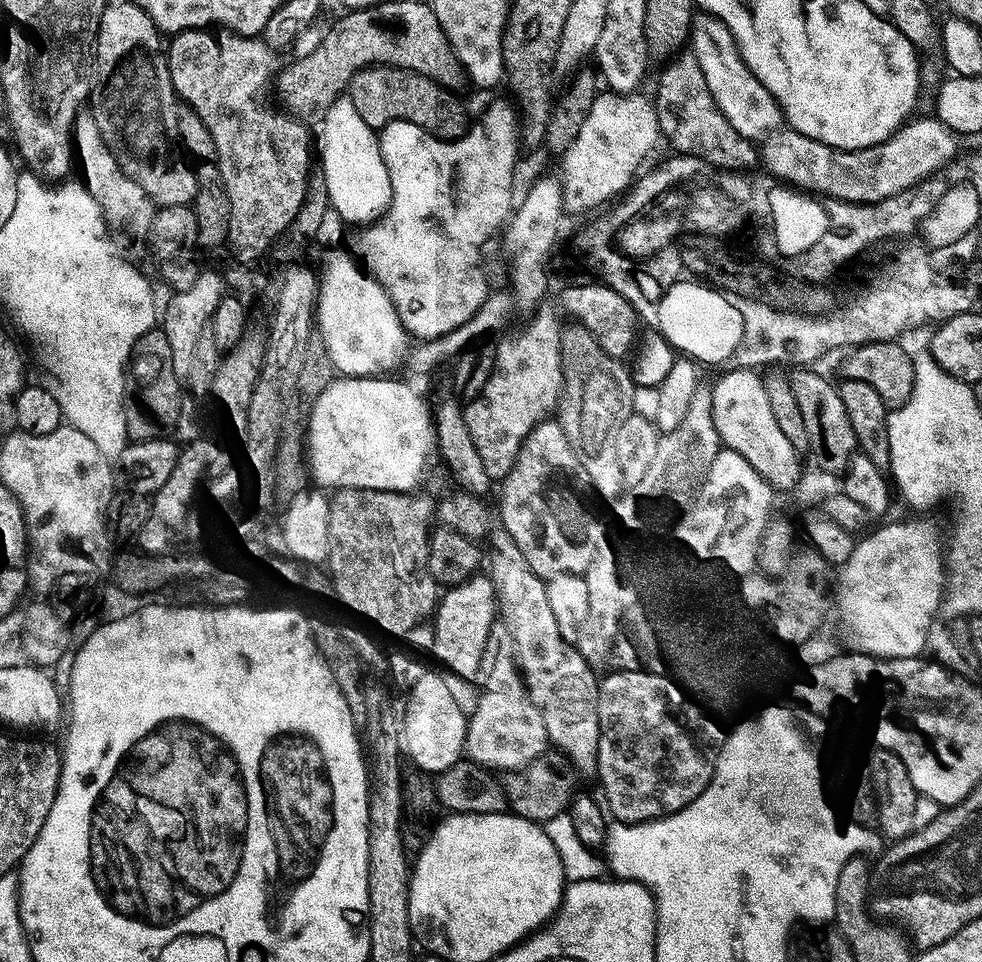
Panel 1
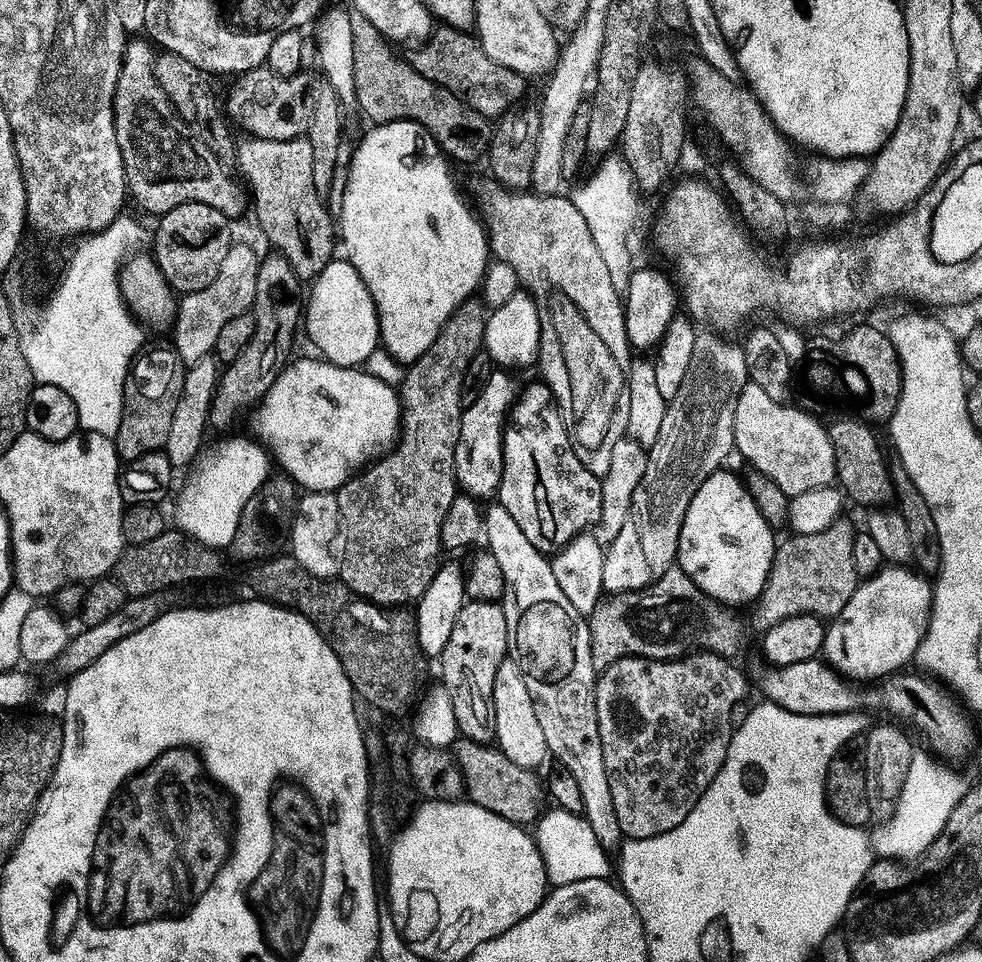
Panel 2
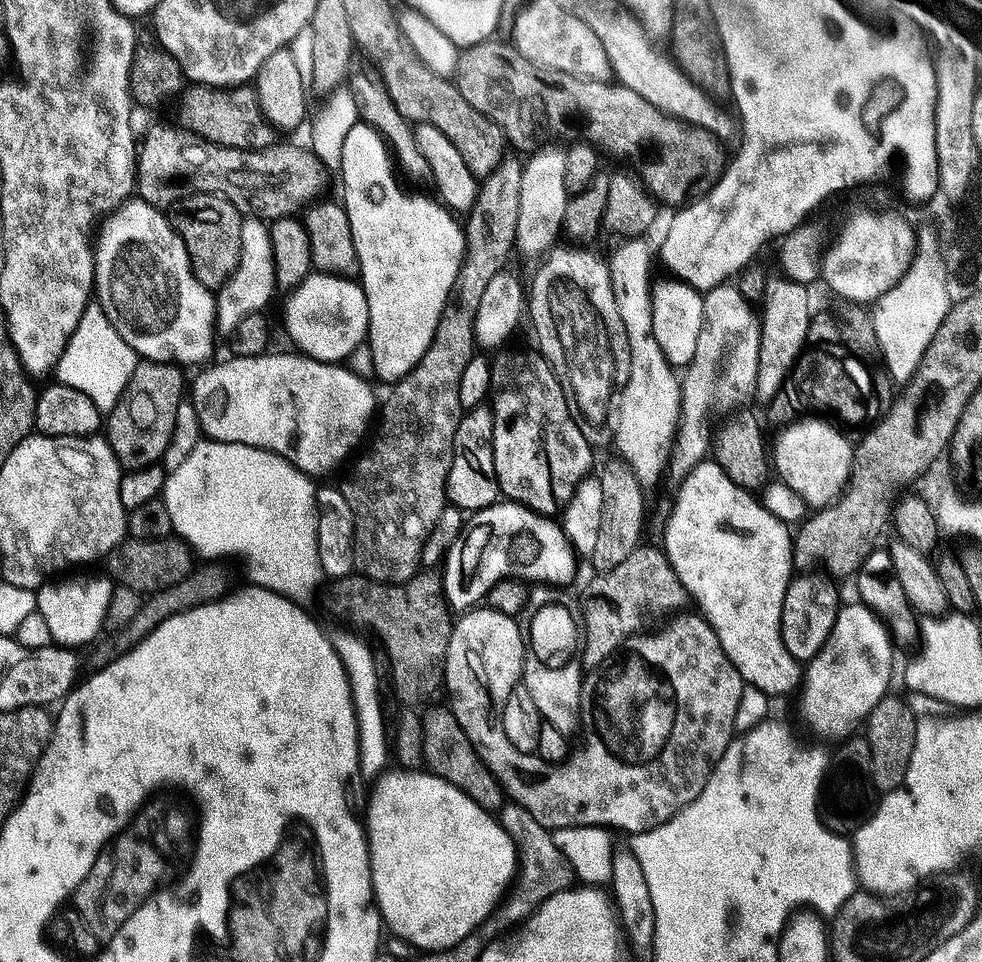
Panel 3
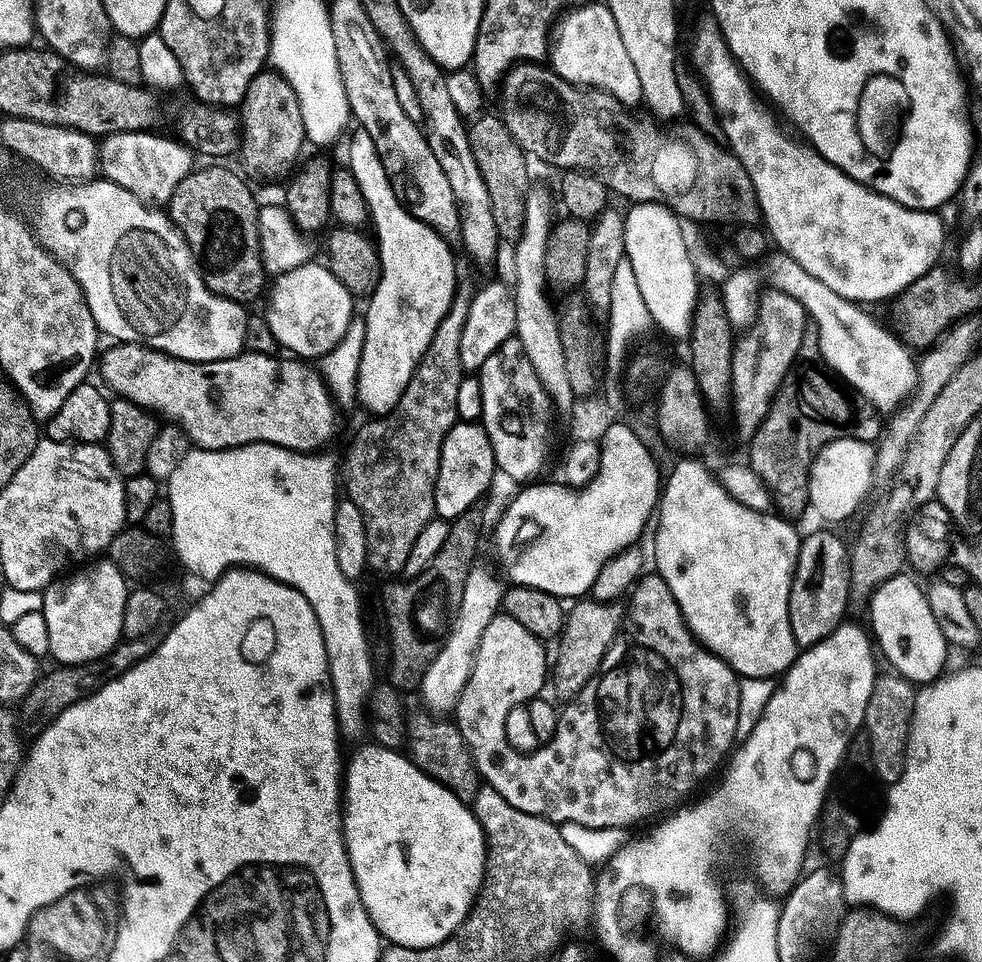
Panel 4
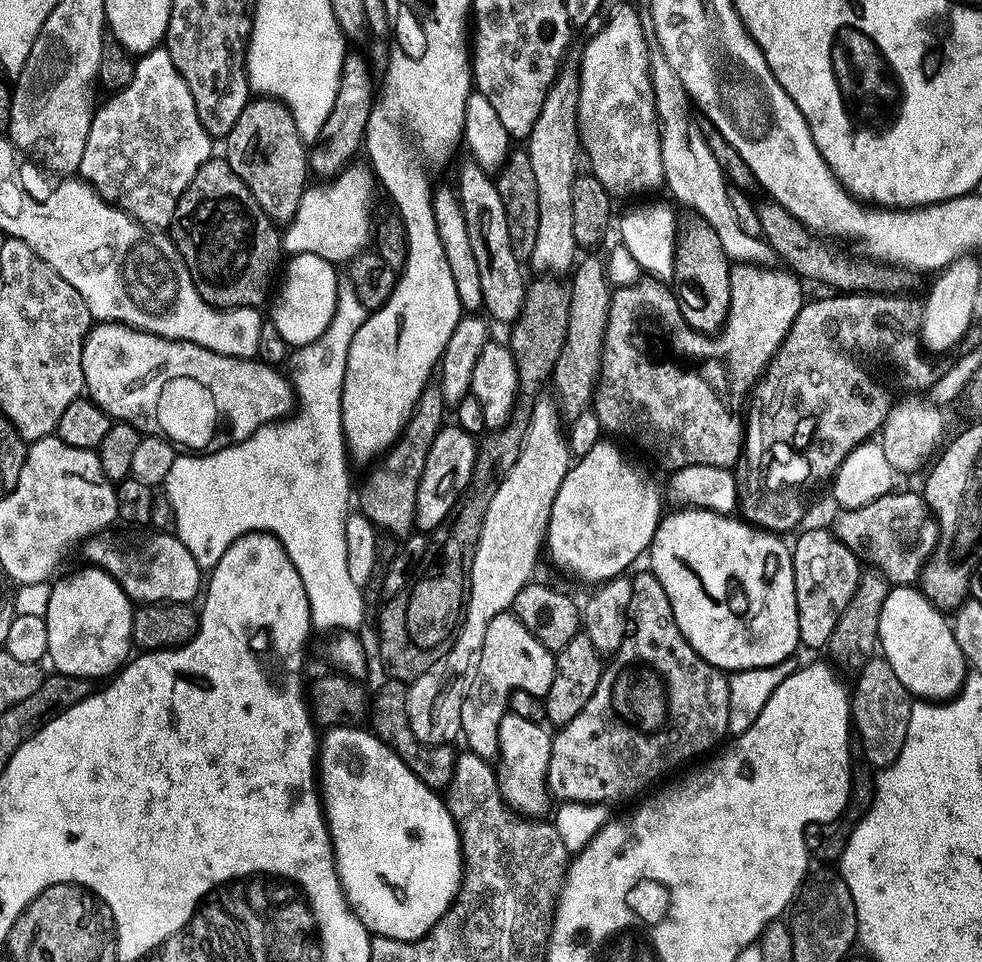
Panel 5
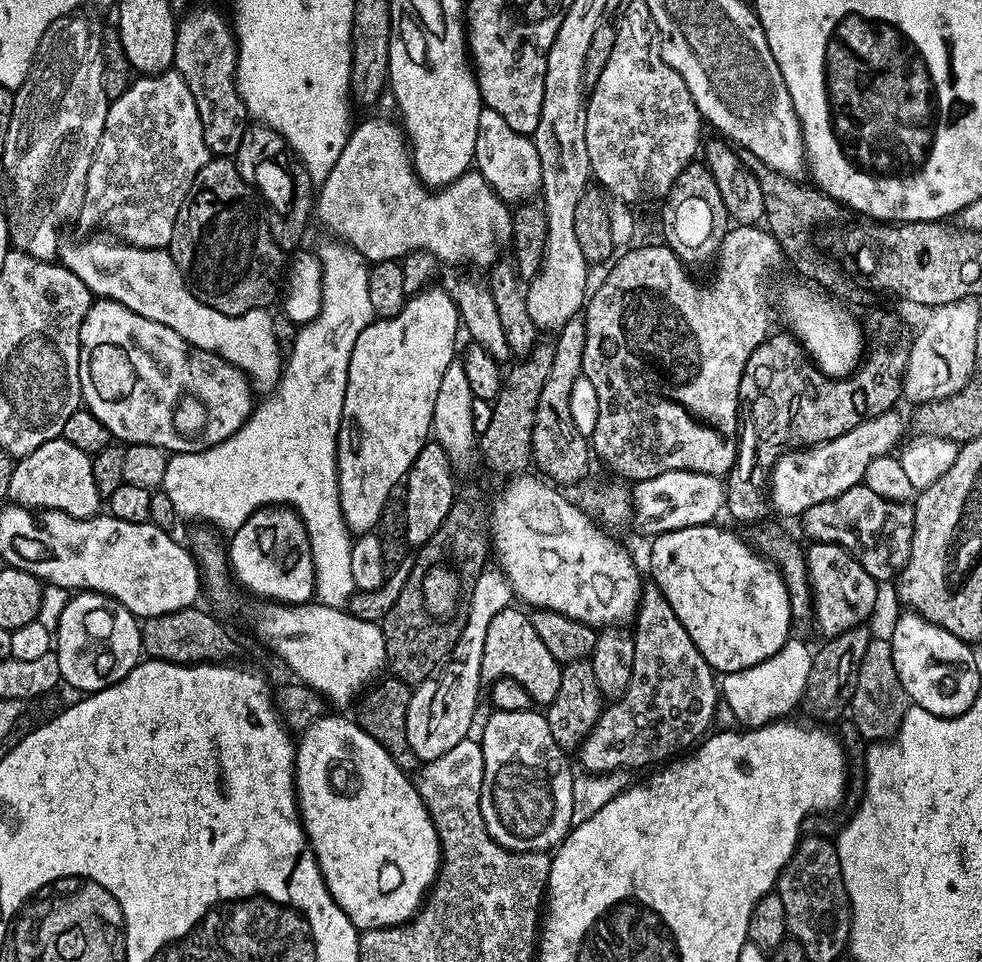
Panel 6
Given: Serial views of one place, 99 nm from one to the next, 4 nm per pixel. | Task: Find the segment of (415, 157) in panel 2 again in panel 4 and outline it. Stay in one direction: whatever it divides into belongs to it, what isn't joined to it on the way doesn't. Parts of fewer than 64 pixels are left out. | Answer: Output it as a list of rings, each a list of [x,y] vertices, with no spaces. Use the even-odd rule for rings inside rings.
[[[357,131],[348,152],[352,176],[362,186],[368,203],[370,224],[376,227],[375,239],[380,253],[380,281],[372,293],[366,315],[366,346],[356,383],[359,403],[372,411],[373,417],[387,416],[398,406],[410,378],[422,362],[442,318],[452,305],[458,287],[458,267],[452,257],[453,245],[443,240],[429,224],[423,224],[402,203],[397,189],[388,179],[388,171],[376,152],[370,134]]]

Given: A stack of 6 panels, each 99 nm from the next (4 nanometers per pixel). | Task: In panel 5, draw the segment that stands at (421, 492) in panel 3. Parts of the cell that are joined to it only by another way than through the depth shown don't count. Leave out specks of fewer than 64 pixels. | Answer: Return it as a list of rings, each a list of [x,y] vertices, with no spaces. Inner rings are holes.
[[[429,386],[424,389],[412,411],[408,427],[375,465],[377,468],[369,474],[368,481],[364,484],[364,493],[361,496],[359,493],[359,511],[381,533],[389,532],[392,536],[407,538],[416,528],[418,486],[422,482],[422,474],[426,474],[426,458],[430,458],[430,446],[434,446],[434,438],[446,424],[444,404],[446,405],[446,397],[439,387]]]

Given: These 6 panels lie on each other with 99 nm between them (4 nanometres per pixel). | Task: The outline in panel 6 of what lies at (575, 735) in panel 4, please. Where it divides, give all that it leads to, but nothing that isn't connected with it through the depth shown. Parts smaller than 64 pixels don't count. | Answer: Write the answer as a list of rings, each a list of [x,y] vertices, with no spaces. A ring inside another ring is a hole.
[[[648,586],[643,589],[637,624],[638,630],[634,632],[636,649],[633,678],[629,689],[620,700],[605,707],[596,728],[578,749],[580,764],[584,767],[581,769],[585,773],[611,774],[632,768],[648,768],[651,764],[660,766],[665,763],[664,752],[669,752],[672,758],[683,757],[713,731],[716,707],[722,704],[717,673],[706,662],[706,658],[702,658],[698,646],[694,646],[690,634],[686,634],[686,626],[682,626],[678,614],[674,614],[660,588]],[[513,606],[502,610],[502,614],[490,622],[490,634],[486,638],[483,655],[483,680],[488,684],[499,677],[512,677],[526,688],[537,705],[549,706],[558,694],[563,667],[543,645],[529,613],[519,612],[518,608]]]

